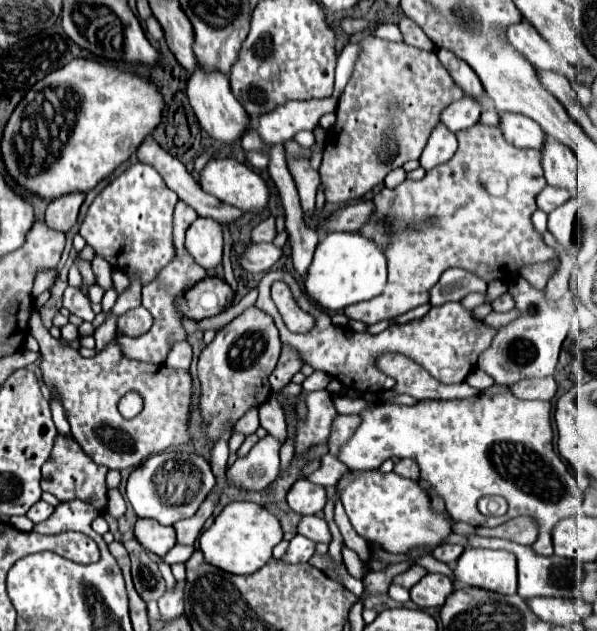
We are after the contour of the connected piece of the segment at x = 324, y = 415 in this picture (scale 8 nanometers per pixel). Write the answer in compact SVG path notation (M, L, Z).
M327 389L313 391L305 397L309 415L307 421L297 423L297 435L295 435L295 451L303 453L315 443L325 443L331 435L331 423L337 415L333 407L333 395L329 395Z

